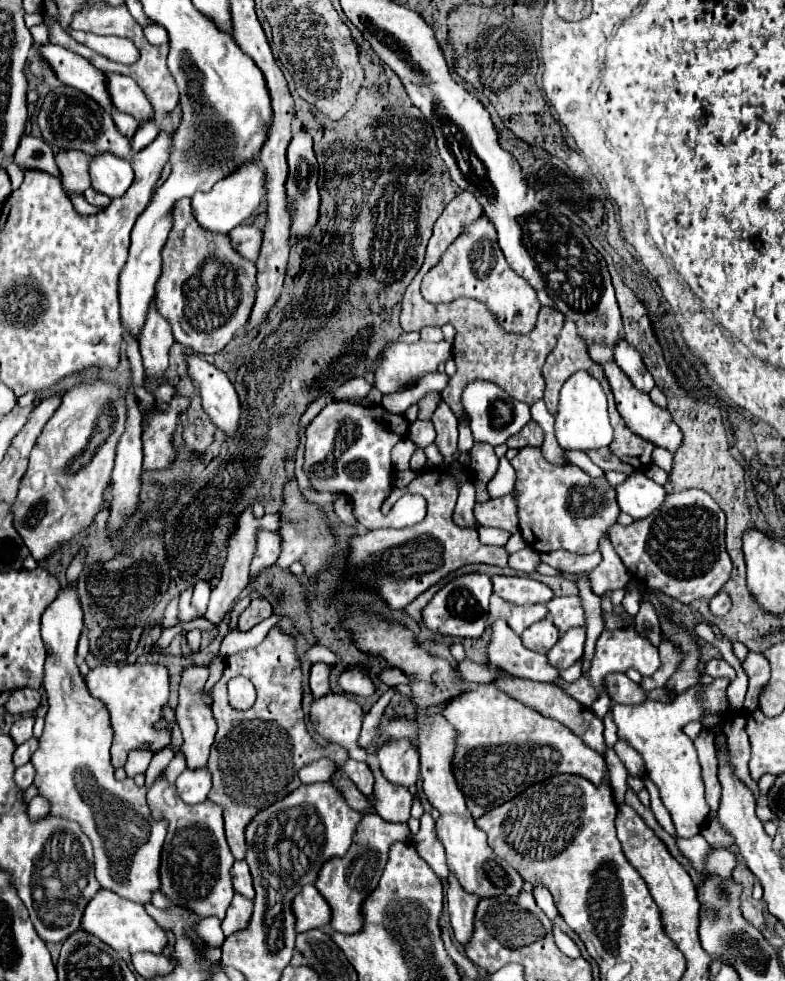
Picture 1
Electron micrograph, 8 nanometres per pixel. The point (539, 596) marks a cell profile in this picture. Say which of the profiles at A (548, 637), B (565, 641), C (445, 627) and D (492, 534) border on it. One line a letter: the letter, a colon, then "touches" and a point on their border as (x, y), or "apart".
A: apart
B: apart
C: touches (492, 586)
D: apart

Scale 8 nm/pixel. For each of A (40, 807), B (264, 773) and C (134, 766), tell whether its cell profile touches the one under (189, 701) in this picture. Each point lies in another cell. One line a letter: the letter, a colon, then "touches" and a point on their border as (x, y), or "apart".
A: apart
B: touches (214, 736)
C: apart

